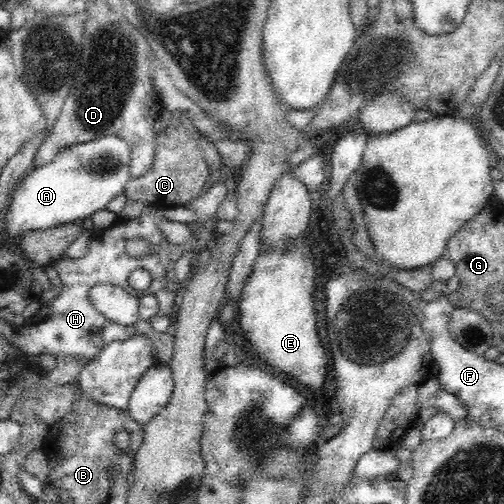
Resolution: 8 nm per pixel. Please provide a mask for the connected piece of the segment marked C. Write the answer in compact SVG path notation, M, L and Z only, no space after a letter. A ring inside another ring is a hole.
M166 118L160 129L152 168L143 176L131 177L123 192L128 200L150 204L152 209L160 211L178 205L186 206L196 200L202 190L209 186L212 172L203 158L199 142L187 131L187 125L178 122L178 128L174 128L172 121Z

